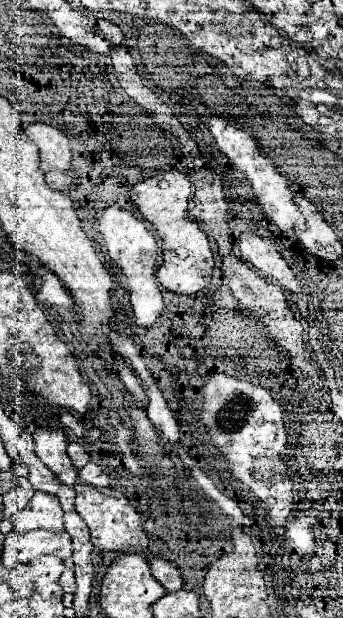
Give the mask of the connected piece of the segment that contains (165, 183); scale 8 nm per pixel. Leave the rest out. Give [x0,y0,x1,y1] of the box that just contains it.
[131,172,215,296]

